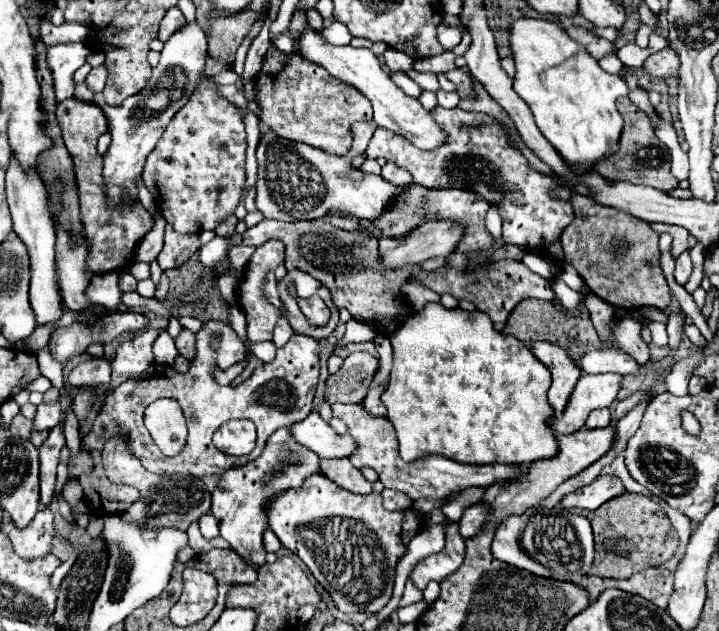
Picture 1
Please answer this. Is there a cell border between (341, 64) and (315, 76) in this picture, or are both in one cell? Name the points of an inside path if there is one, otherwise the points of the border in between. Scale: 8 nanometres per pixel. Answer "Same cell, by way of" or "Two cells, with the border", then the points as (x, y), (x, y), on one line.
Two cells, with the border (302, 56), (323, 67), (335, 78), (349, 83), (360, 91), (364, 97), (367, 97), (373, 107), (373, 119)

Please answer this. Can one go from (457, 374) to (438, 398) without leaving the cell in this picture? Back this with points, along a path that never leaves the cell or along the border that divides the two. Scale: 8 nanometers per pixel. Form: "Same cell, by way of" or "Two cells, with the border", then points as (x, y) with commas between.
Same cell, by way of (449, 386)

